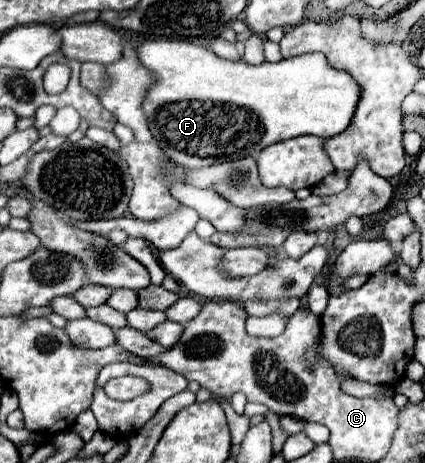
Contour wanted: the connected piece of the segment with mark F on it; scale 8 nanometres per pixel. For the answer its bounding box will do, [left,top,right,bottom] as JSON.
[135,40,359,170]

